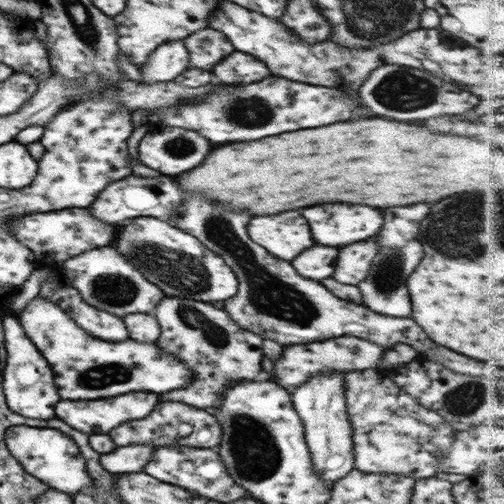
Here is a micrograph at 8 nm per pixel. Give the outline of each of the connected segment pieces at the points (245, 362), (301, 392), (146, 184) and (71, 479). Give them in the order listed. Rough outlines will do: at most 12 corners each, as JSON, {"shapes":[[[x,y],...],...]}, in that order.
{"shapes":[[[164,298],[158,346],[194,382],[162,400],[216,408],[262,372],[263,338],[212,304]],[[344,374],[290,390],[315,474],[355,468]],[[172,178],[112,182],[88,210],[108,224],[167,222],[182,192]],[[12,426],[24,470],[63,493],[88,493],[81,450],[60,430]]]}

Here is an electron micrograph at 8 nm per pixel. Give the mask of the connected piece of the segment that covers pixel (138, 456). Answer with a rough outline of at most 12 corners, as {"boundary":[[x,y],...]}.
{"boundary":[[134,444],[101,454],[112,474],[142,472],[152,456],[149,444]]}

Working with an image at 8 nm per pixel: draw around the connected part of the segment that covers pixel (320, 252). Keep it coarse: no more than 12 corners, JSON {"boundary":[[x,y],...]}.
{"boundary":[[314,246],[292,266],[298,274],[332,276],[338,248]]}

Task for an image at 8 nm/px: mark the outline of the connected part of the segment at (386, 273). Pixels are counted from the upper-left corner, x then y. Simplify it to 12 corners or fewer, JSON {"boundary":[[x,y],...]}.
{"boundary":[[426,204],[384,210],[378,254],[358,285],[376,314],[410,316],[406,278],[424,252]]}

